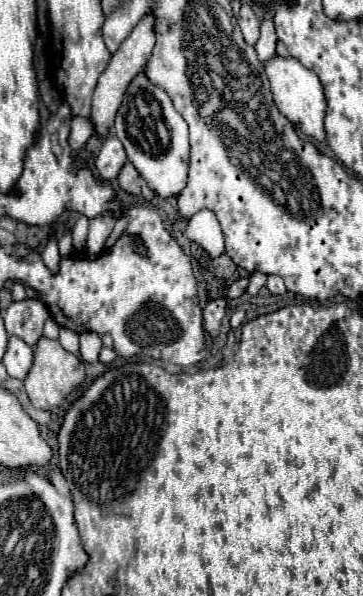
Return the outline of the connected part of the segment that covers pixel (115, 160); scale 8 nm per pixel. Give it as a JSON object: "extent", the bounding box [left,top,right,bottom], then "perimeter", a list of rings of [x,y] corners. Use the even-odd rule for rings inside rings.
{"extent":[96,137,128,181],"perimeter":[[[108,137],[96,157],[96,169],[100,173],[102,179],[110,181],[110,179],[116,179],[122,165],[128,161],[126,157],[126,151],[124,151],[124,145],[118,141],[118,137]]]}

